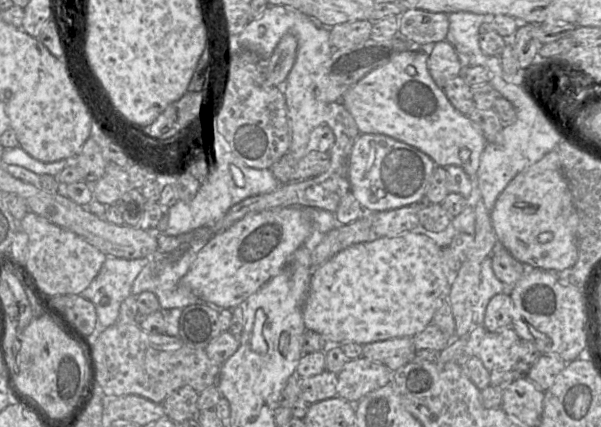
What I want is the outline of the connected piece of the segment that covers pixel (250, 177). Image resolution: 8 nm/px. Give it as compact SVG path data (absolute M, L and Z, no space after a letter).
M217 131L208 177L191 201L176 201L167 210L168 223L162 233L177 236L208 224L214 224L222 219L231 207L242 200L272 192L280 185L283 184L276 179L270 168L258 169L246 165L236 156L225 137Z

